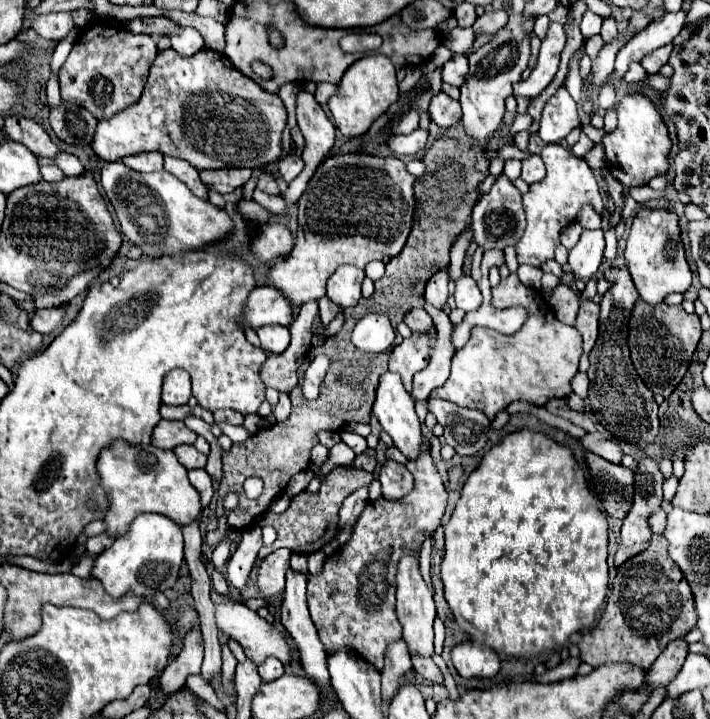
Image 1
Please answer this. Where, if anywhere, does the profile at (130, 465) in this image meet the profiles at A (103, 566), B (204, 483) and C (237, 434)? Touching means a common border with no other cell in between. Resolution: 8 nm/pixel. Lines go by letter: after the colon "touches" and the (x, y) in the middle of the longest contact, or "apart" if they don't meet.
A: touches (150, 512)
B: touches (195, 489)
C: apart

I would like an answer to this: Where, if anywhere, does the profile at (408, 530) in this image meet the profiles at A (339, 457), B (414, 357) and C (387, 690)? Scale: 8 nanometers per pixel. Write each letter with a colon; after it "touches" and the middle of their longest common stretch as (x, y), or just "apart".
A: apart
B: apart
C: touches (385, 651)

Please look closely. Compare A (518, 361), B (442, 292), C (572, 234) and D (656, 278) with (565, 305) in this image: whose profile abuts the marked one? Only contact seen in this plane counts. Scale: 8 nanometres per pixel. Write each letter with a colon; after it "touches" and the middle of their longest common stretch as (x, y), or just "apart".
A: touches (555, 315)
B: apart
C: apart
D: apart

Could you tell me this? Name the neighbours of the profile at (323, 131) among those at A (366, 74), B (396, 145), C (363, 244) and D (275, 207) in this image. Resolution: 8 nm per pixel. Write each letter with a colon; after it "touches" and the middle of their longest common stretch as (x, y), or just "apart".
A: touches (333, 123)
B: apart
C: touches (310, 178)
D: touches (284, 202)

